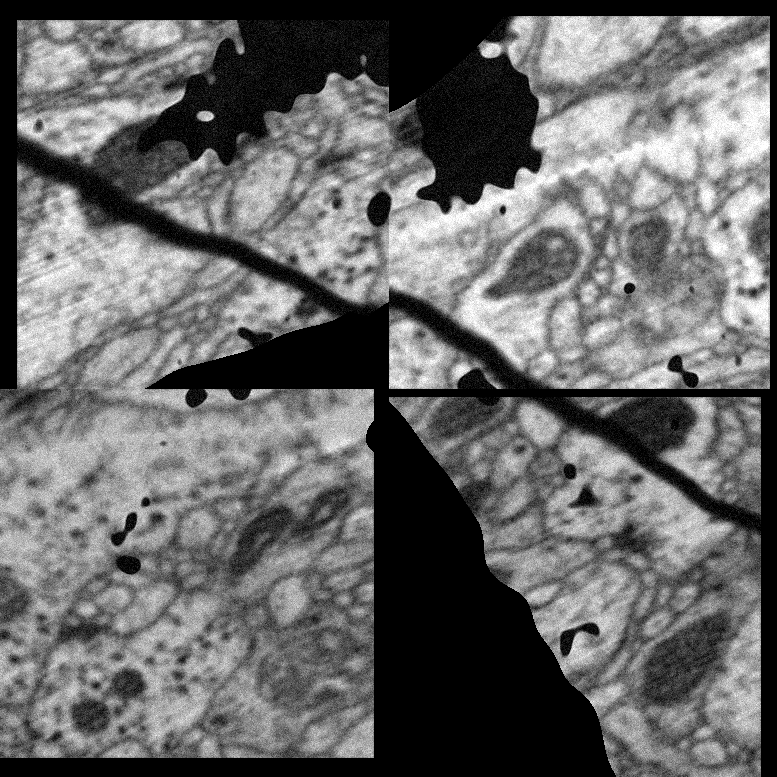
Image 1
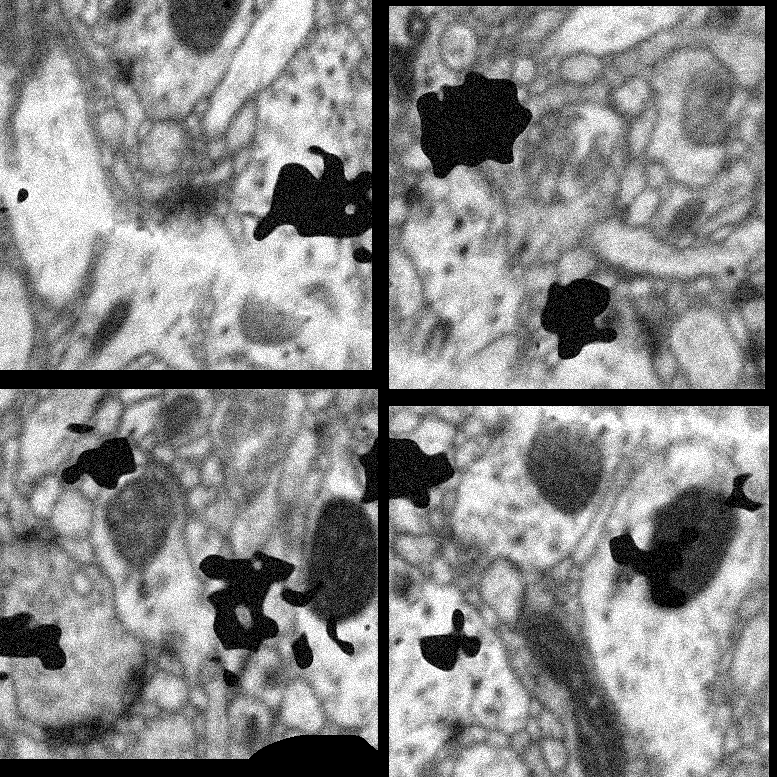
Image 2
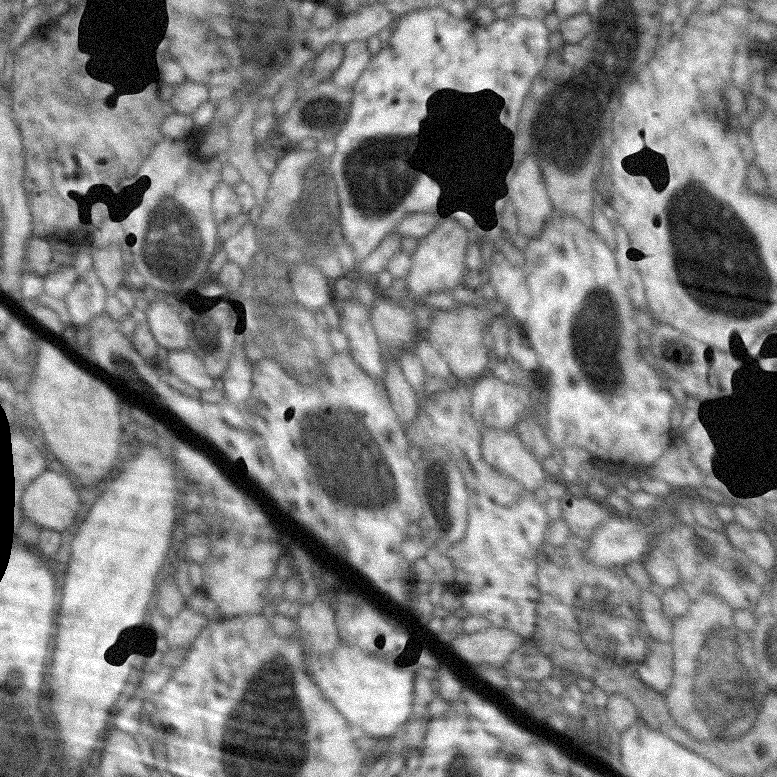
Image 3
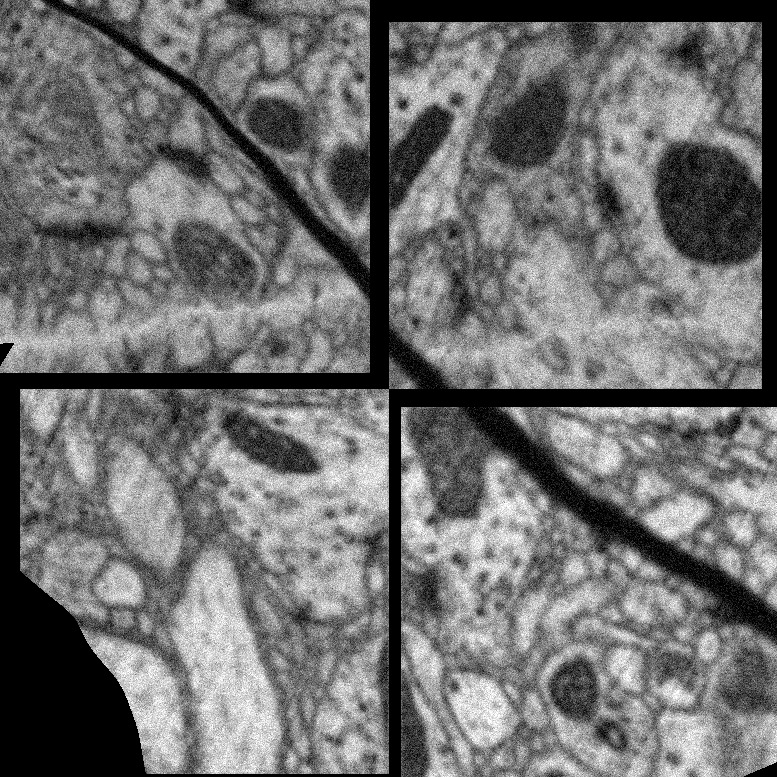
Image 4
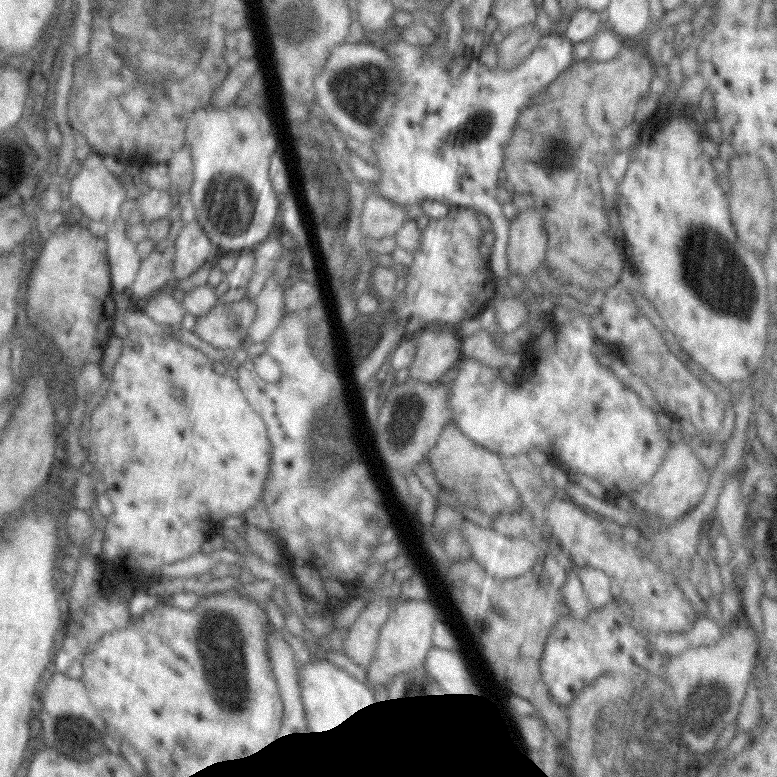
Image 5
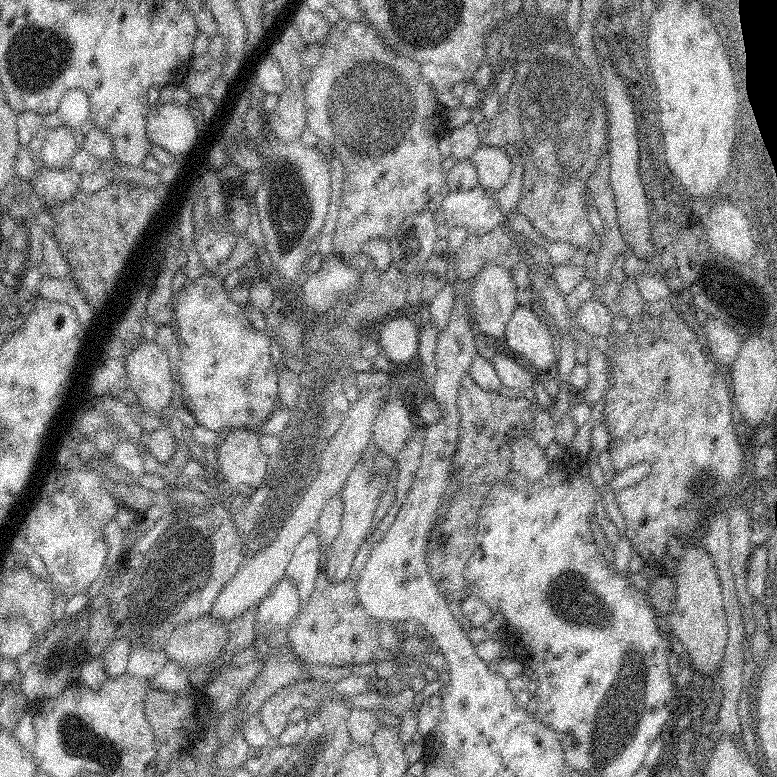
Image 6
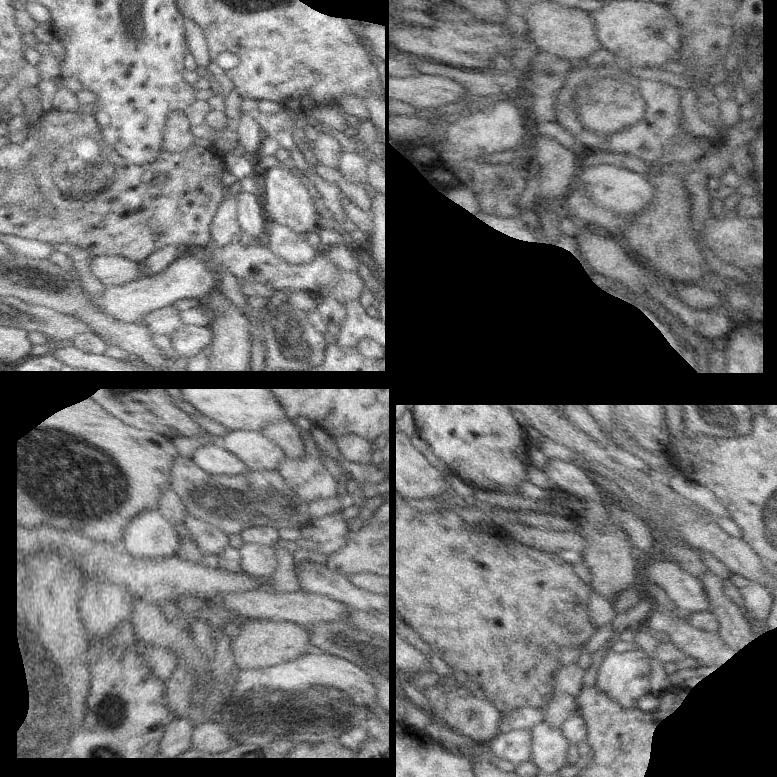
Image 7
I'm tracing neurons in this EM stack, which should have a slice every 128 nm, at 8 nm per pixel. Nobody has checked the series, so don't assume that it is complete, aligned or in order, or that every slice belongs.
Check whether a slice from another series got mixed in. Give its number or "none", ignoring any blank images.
none

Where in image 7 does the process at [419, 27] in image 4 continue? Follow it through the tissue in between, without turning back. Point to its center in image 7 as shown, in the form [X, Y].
[624, 673]

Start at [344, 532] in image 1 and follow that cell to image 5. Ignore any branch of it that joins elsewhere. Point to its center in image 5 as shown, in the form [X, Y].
[444, 668]

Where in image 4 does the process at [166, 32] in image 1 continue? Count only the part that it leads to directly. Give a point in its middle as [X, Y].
[581, 443]

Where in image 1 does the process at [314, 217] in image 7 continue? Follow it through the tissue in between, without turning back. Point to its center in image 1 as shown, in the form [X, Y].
[644, 188]

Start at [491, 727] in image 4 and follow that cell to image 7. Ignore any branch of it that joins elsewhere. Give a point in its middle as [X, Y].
[232, 400]

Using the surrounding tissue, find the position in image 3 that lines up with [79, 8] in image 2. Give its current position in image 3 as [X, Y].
[122, 737]

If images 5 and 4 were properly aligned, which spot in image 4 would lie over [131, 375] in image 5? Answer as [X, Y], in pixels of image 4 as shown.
[228, 453]

